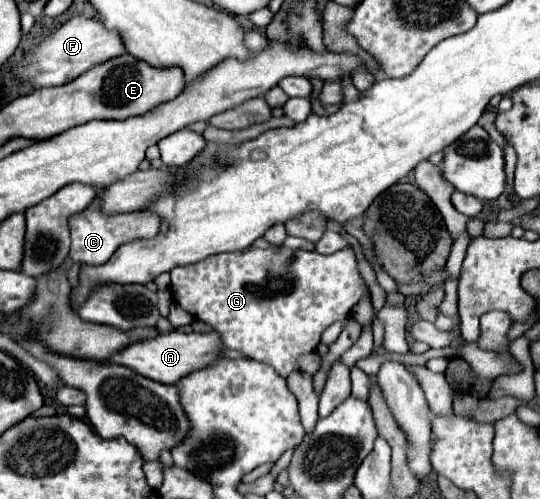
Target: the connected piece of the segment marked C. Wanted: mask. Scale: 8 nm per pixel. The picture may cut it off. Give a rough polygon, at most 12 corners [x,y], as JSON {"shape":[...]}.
{"shape":[[155,215],[69,219],[71,259],[103,265],[115,249],[159,231]]}

